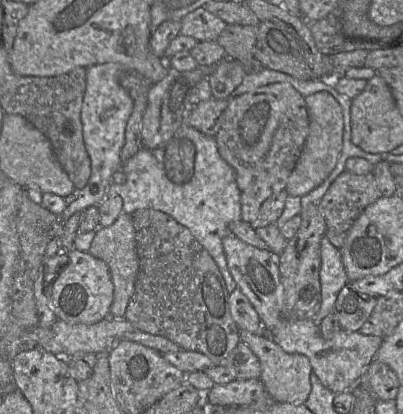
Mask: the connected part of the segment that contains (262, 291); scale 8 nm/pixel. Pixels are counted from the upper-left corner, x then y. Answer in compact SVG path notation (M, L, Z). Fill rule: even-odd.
M233 234L222 240L228 269L237 287L248 298L263 324L264 334L285 352L309 358L312 372L323 386L339 394L351 390L360 382L367 367L375 359L384 338L364 335L359 331L341 329L331 338L324 338L320 326L312 319L288 320L282 317L284 288L281 283L277 257L268 249L258 249Z

